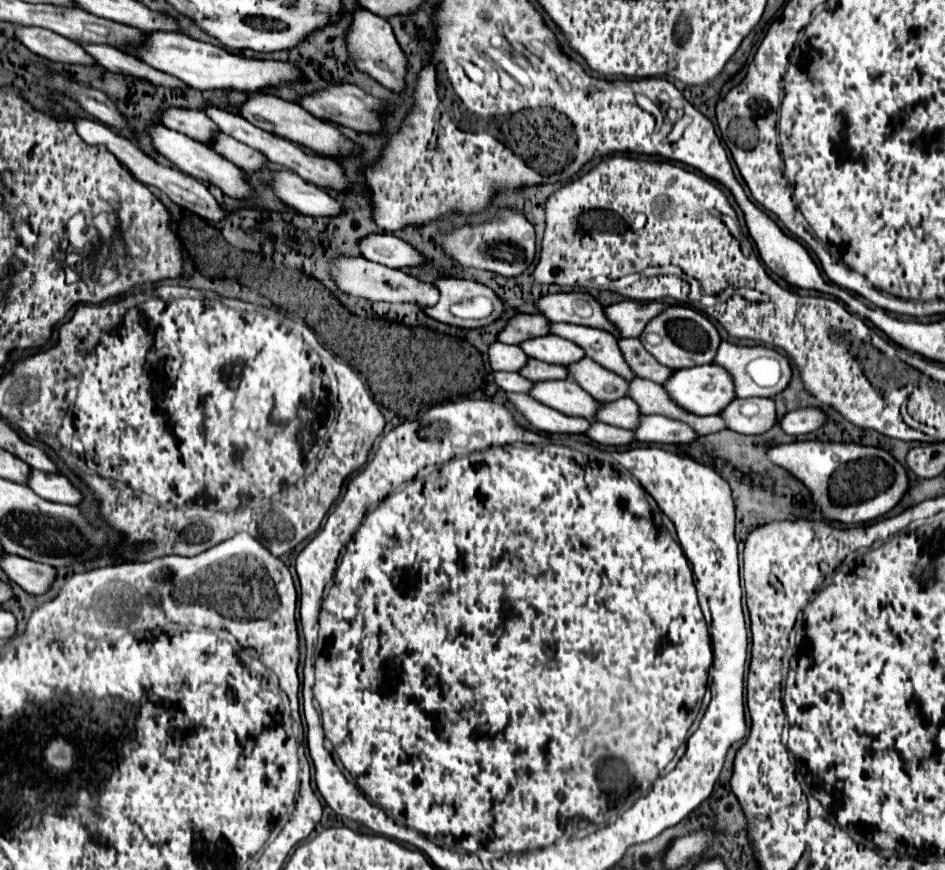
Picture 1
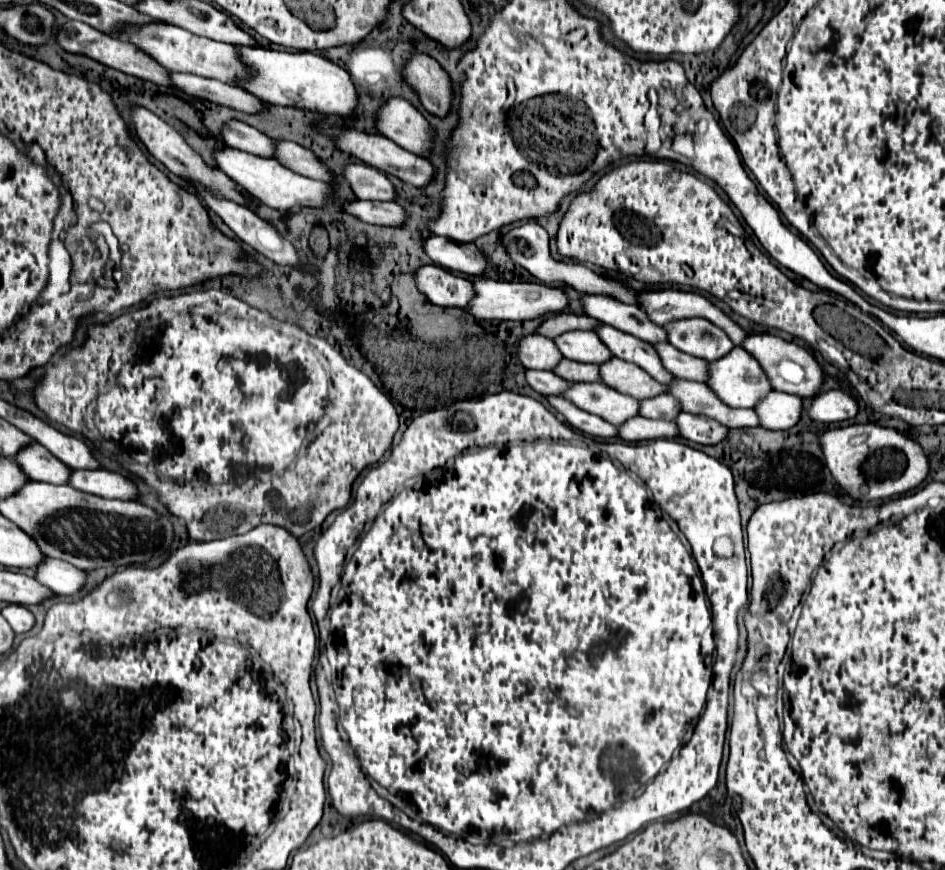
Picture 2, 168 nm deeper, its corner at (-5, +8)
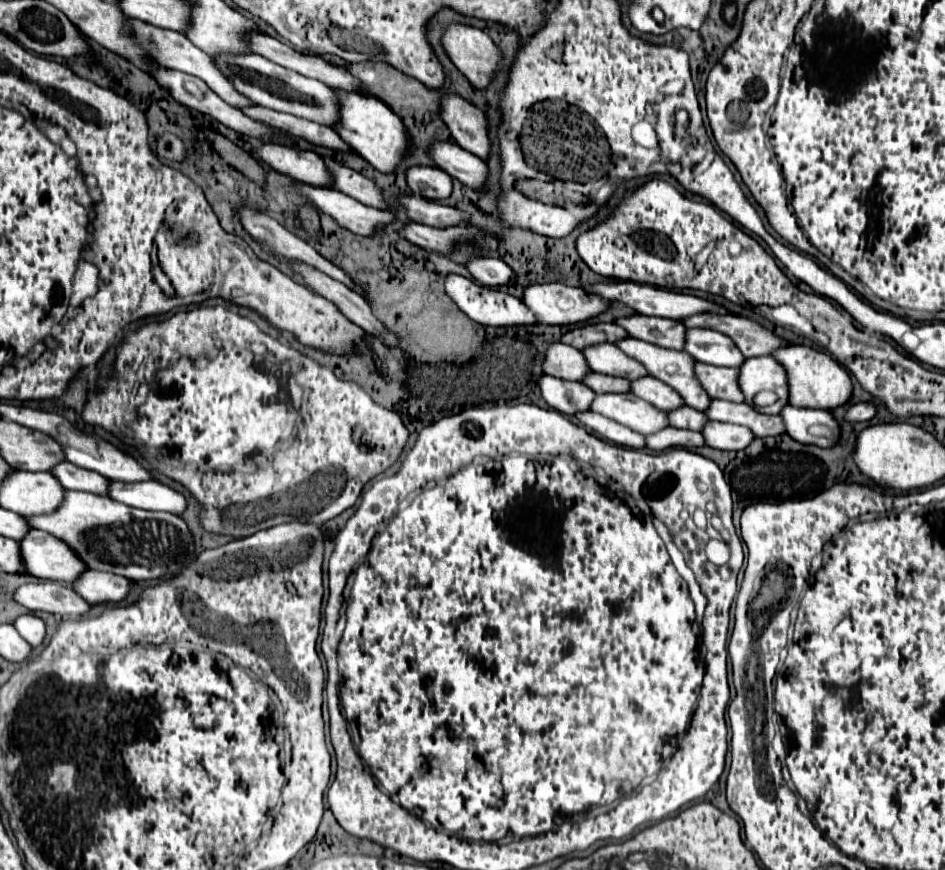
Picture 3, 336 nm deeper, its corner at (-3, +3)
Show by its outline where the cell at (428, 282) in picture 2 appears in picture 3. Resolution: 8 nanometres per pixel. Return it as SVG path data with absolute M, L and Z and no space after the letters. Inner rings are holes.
M448 275L444 279L444 291L446 295L458 305L460 311L464 311L470 319L474 319L480 325L492 325L492 327L506 327L506 325L532 325L534 317L524 307L524 303L508 293L496 291L492 287L478 285L476 281L470 281L462 275Z

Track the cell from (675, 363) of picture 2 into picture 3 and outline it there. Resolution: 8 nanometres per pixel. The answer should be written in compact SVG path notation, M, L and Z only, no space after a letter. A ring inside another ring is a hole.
M694 363L694 375L700 381L700 385L708 391L710 397L716 399L730 399L736 403L742 403L744 397L740 395L736 377L738 369L728 369L728 367L714 367L706 363Z

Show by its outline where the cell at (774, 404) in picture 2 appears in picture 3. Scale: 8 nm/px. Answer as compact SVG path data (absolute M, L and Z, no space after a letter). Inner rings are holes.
M788 403L780 411L780 417L786 433L800 443L832 447L840 435L838 421L830 415L830 411L794 407Z

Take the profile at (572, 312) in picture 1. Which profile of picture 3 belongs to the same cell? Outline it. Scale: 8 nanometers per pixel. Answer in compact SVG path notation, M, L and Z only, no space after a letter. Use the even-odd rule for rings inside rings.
M628 315L616 319L614 323L620 325L634 339L642 339L646 343L676 351L684 347L686 327L680 321L664 317L648 317L648 315Z

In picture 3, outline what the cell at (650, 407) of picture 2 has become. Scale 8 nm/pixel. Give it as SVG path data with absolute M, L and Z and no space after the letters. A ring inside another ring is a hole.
M682 405L682 407L666 413L666 415L668 415L668 423L672 427L678 427L678 429L694 429L694 431L700 431L704 427L704 423L708 421L702 411L696 411L692 407L688 407L688 405Z

